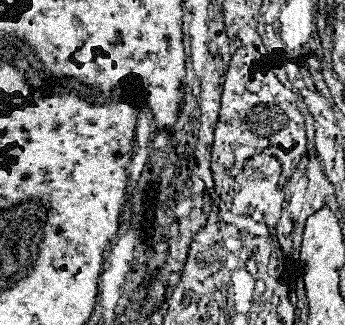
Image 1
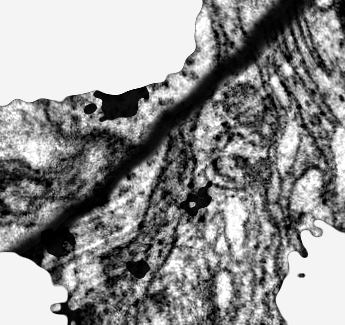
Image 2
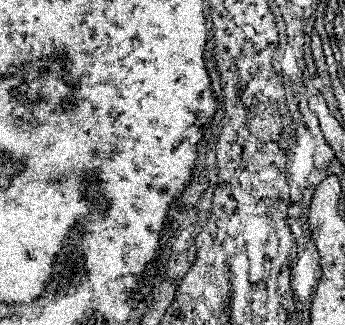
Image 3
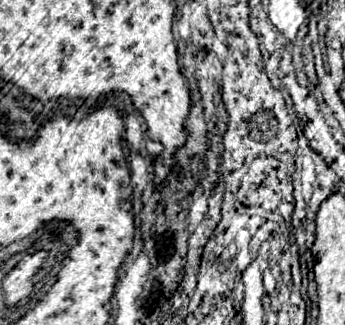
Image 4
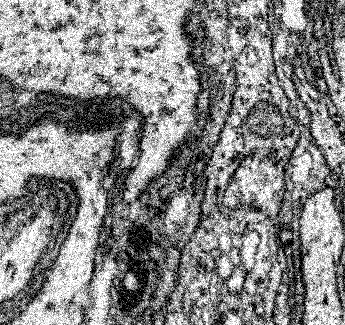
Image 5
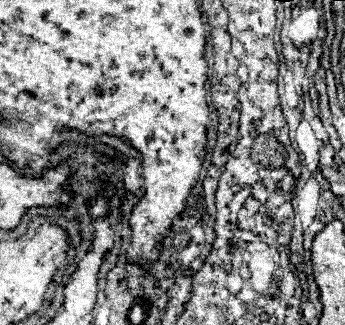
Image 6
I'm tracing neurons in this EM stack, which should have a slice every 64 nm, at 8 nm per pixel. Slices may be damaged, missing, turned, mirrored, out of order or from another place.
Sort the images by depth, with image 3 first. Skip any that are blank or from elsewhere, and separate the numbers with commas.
3, 2, 6, 5, 4, 1

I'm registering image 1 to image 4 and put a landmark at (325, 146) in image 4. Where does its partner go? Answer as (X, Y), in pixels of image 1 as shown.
(335, 148)

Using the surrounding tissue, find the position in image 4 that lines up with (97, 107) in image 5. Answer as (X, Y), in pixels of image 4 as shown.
(100, 111)

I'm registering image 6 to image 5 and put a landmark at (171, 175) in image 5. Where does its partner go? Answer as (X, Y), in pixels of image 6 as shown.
(184, 207)

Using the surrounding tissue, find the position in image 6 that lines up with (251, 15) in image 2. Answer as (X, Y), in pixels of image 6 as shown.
(240, 24)

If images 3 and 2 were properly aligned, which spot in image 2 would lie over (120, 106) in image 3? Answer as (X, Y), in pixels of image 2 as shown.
(139, 125)

